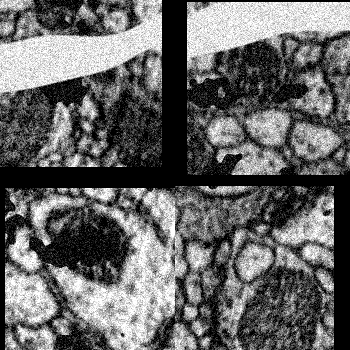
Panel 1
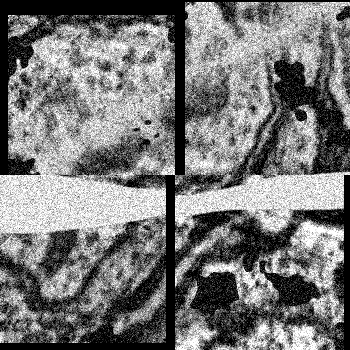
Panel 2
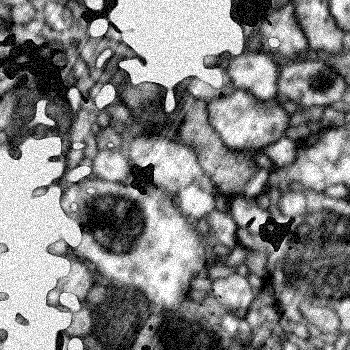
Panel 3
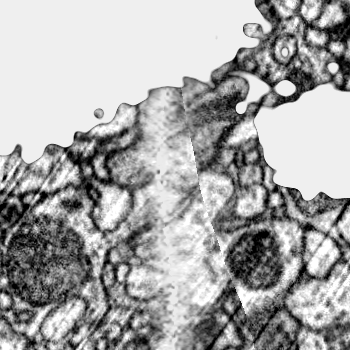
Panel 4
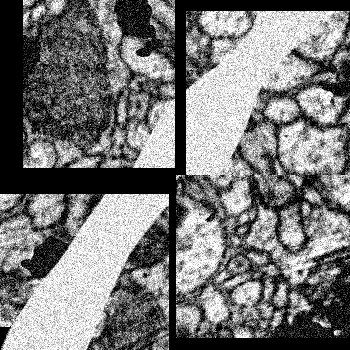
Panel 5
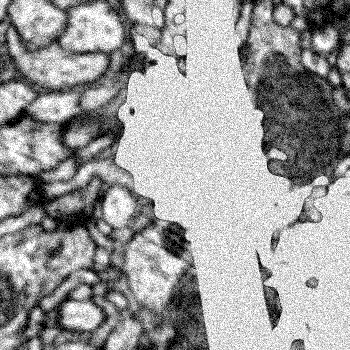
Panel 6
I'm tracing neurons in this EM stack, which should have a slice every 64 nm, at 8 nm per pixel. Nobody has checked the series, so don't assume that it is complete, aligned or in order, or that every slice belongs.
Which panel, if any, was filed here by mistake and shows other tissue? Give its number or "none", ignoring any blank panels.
2

